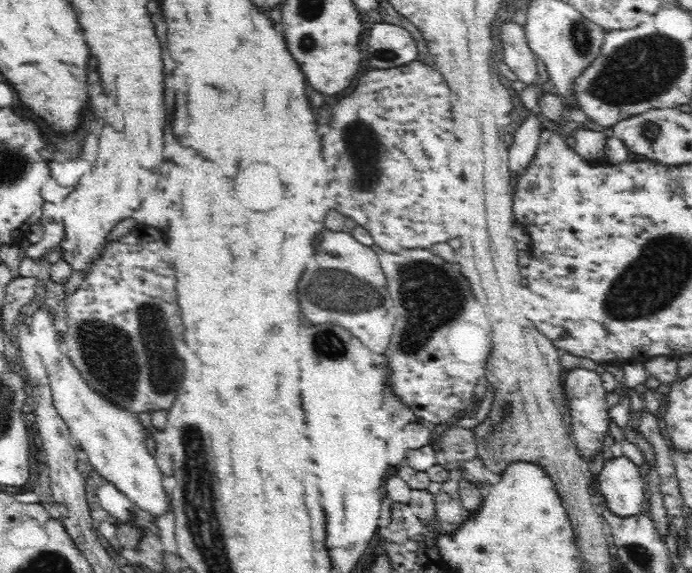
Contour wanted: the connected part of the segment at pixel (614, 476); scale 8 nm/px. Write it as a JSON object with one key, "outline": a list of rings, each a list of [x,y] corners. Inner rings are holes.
{"outline":[[[624,455],[614,457],[604,463],[597,480],[597,488],[612,514],[622,518],[640,514],[646,498],[638,465]]]}

